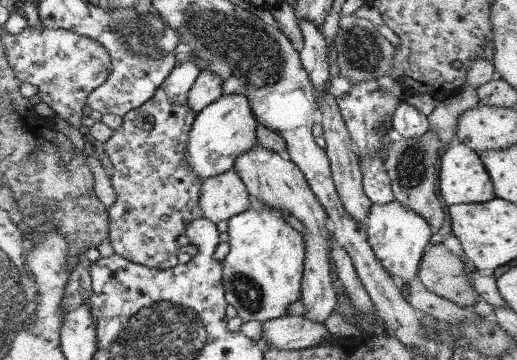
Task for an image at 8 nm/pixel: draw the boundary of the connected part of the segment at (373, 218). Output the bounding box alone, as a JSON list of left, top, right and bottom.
[365,200,431,284]

